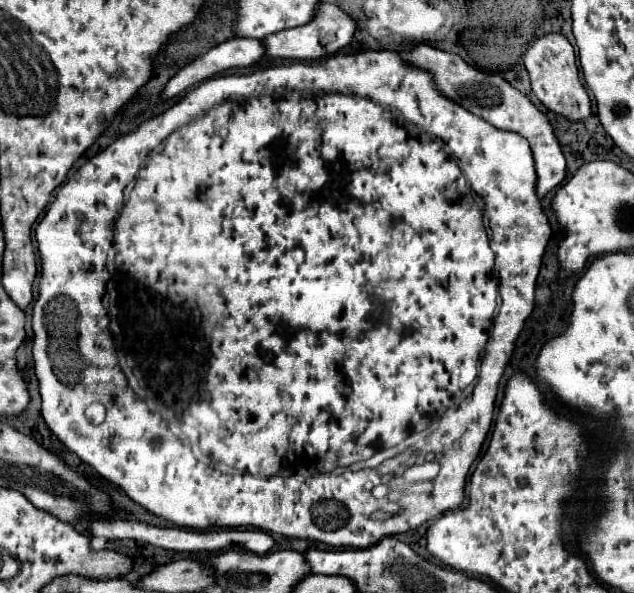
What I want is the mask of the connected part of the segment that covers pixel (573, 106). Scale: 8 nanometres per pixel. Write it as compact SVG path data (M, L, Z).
M546 34L538 38L524 54L524 66L530 76L532 92L536 98L552 112L562 114L564 118L576 122L576 120L586 120L590 116L590 96L586 88L582 86L578 78L578 66L576 66L576 56L574 48L568 42L566 36L562 34Z

